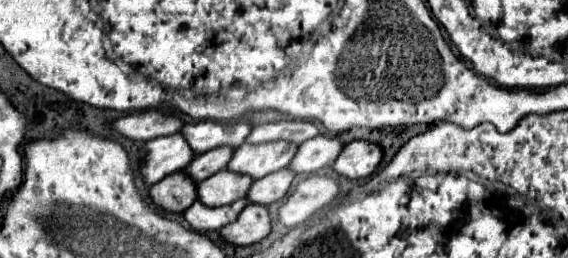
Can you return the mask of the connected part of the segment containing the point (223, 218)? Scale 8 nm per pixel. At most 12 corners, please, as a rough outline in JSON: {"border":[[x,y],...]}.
{"border":[[194,202],[184,220],[194,232],[220,230],[234,222],[246,204],[208,208]]}

